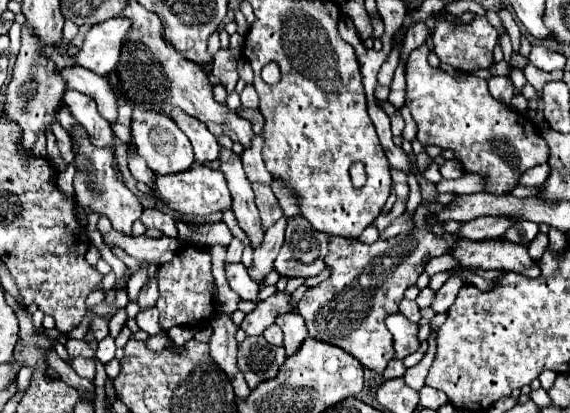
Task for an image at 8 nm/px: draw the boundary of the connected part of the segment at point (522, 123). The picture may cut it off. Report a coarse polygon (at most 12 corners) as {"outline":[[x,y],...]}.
{"outline":[[405,64],[405,104],[423,146],[507,194],[545,164],[535,124],[483,78]]}

